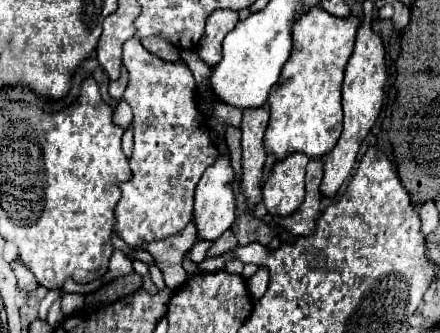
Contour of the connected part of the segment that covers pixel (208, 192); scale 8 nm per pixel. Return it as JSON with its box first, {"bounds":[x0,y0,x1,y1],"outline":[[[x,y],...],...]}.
{"bounds":[194,152,236,240],"outline":[[[218,152],[216,162],[206,168],[204,176],[200,178],[194,194],[194,218],[196,218],[196,228],[198,228],[198,238],[202,240],[216,240],[220,238],[234,222],[236,218],[236,202],[234,202],[234,182],[236,174],[230,164],[230,156],[224,152]]]}

